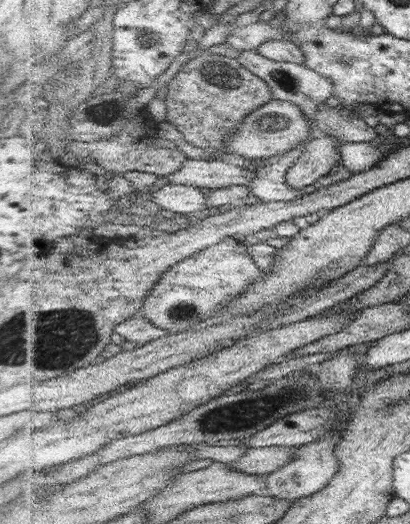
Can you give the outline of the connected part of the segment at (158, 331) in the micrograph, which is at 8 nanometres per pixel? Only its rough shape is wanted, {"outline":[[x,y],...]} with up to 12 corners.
{"outline":[[142,313],[115,327],[136,346],[165,338],[170,331]]}

